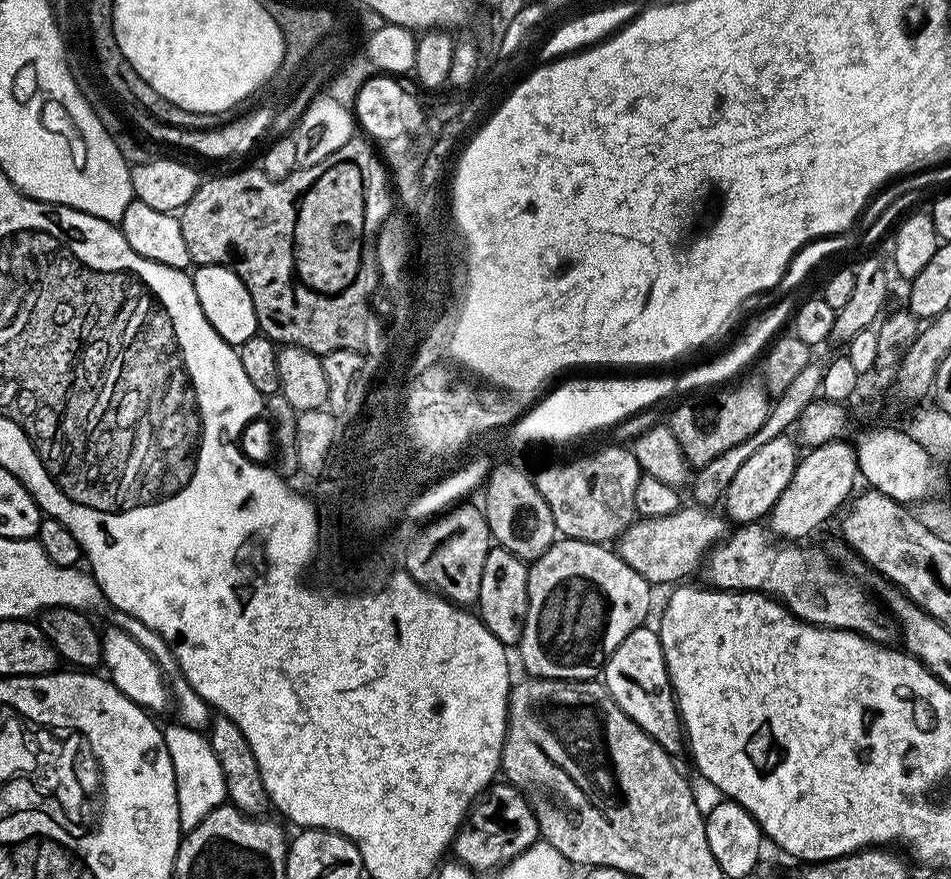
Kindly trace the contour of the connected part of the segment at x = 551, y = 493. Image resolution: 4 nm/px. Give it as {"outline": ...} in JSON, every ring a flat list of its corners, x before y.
{"outline":[[626,446,604,448,569,464,552,464,535,473,534,479,536,489,546,498,546,506,550,506,550,514,554,514,556,530,561,537,607,545,637,519,634,490,638,490,641,475,638,458,633,449]]}

